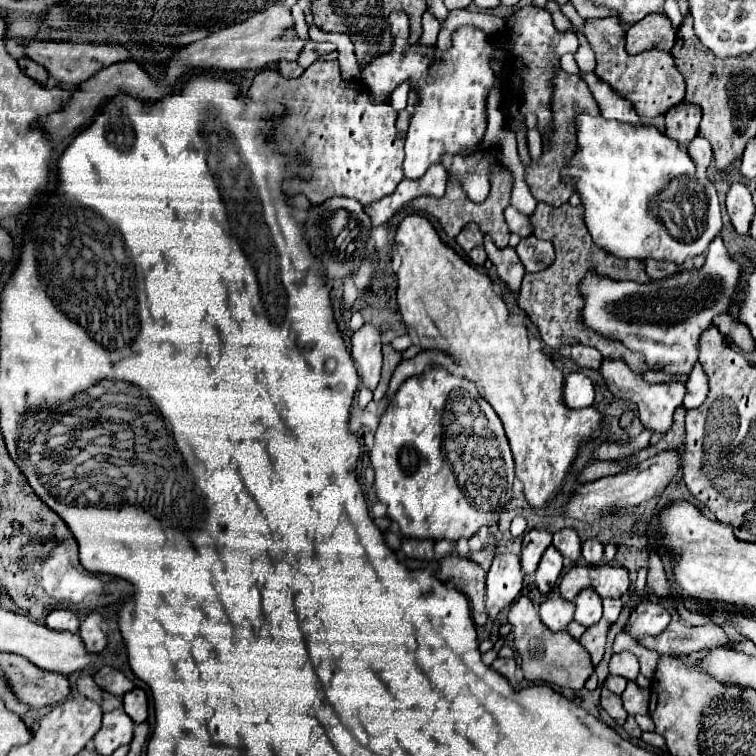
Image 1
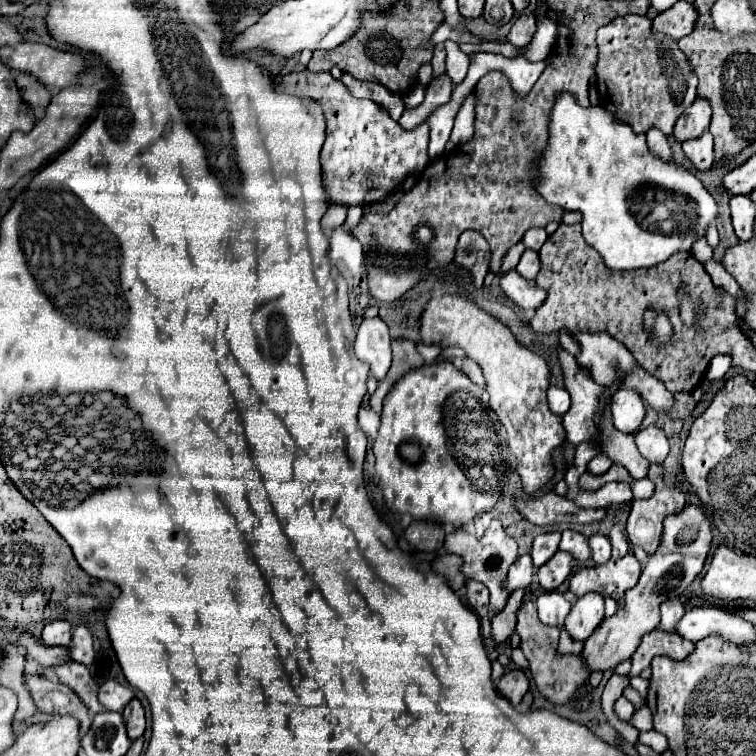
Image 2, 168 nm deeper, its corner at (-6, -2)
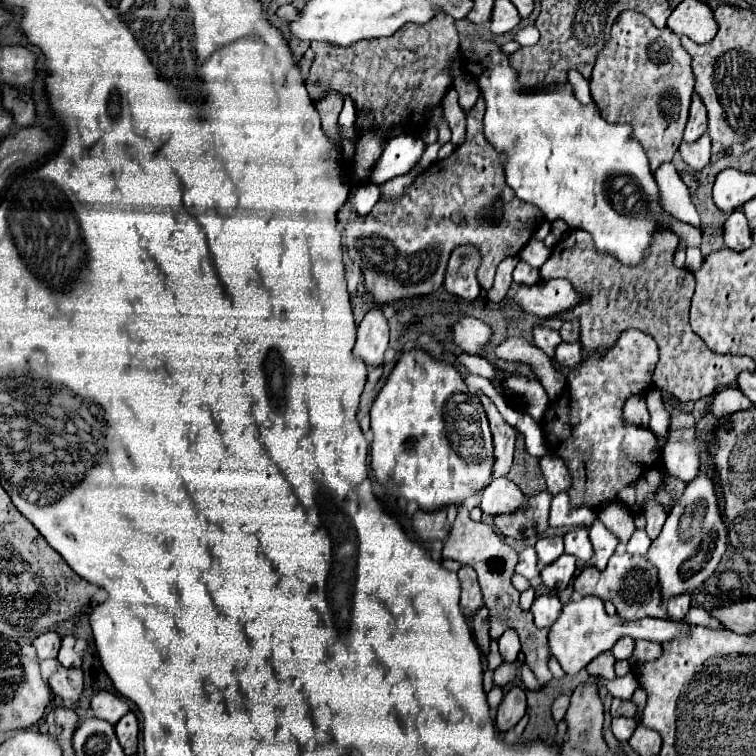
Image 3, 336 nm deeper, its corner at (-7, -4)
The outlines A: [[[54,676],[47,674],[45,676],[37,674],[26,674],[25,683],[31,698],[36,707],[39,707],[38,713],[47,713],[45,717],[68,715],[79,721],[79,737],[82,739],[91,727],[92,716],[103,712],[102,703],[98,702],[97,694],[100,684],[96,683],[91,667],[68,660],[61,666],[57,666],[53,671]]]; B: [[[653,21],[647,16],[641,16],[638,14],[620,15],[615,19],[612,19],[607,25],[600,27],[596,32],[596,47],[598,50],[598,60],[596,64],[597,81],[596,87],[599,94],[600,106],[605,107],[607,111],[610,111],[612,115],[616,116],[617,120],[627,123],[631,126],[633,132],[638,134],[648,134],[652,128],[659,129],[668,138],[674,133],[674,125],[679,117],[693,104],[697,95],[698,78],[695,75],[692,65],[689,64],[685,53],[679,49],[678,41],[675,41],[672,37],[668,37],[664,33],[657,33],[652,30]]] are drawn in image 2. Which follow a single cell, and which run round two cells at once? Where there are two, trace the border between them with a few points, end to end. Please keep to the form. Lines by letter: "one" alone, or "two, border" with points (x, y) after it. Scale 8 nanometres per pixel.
A: two, border (54, 675), (78, 696), (91, 716)
B: one

